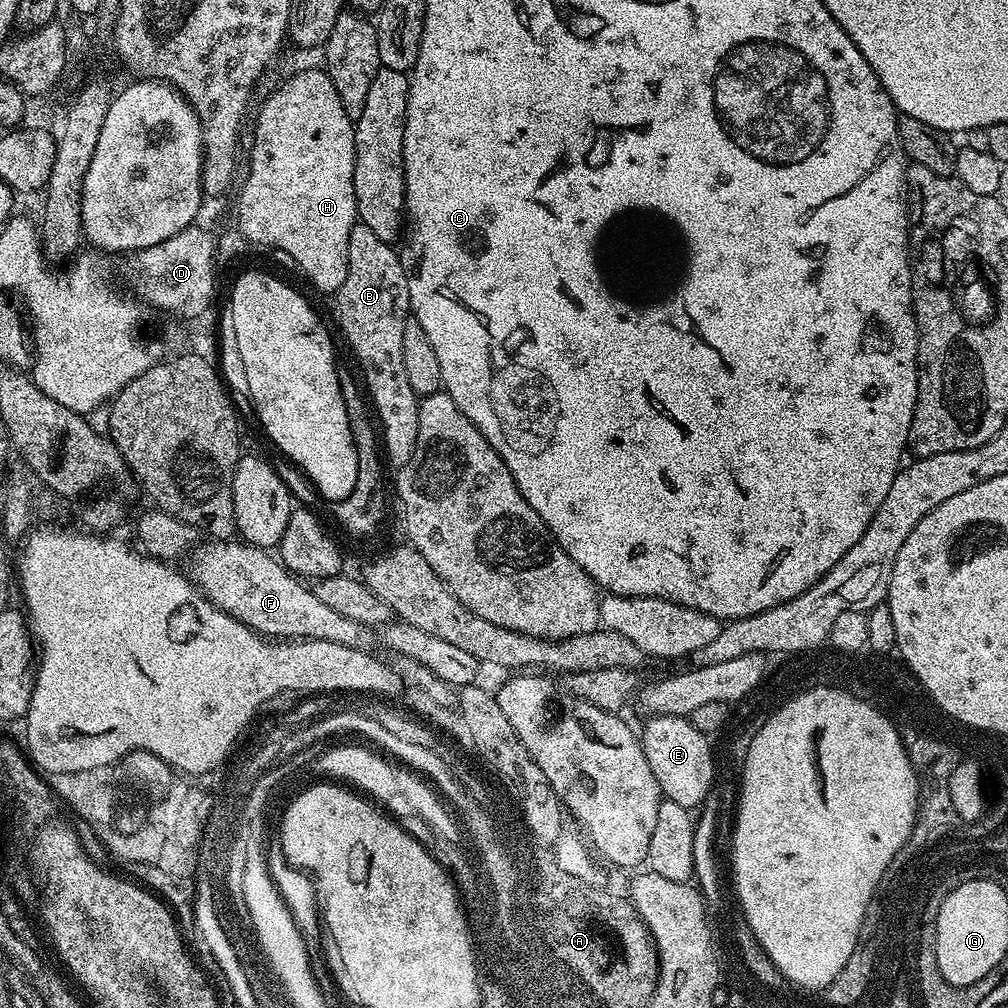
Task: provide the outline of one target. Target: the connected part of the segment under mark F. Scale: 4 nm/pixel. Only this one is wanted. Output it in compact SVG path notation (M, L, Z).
M209 539L207 543L205 548L197 547L191 553L190 579L215 608L241 620L248 628L255 628L265 638L287 638L292 642L325 640L351 648L365 643L366 632L361 624L330 610L330 606L322 606L315 591L289 572L271 551L254 548L247 542L240 545Z

